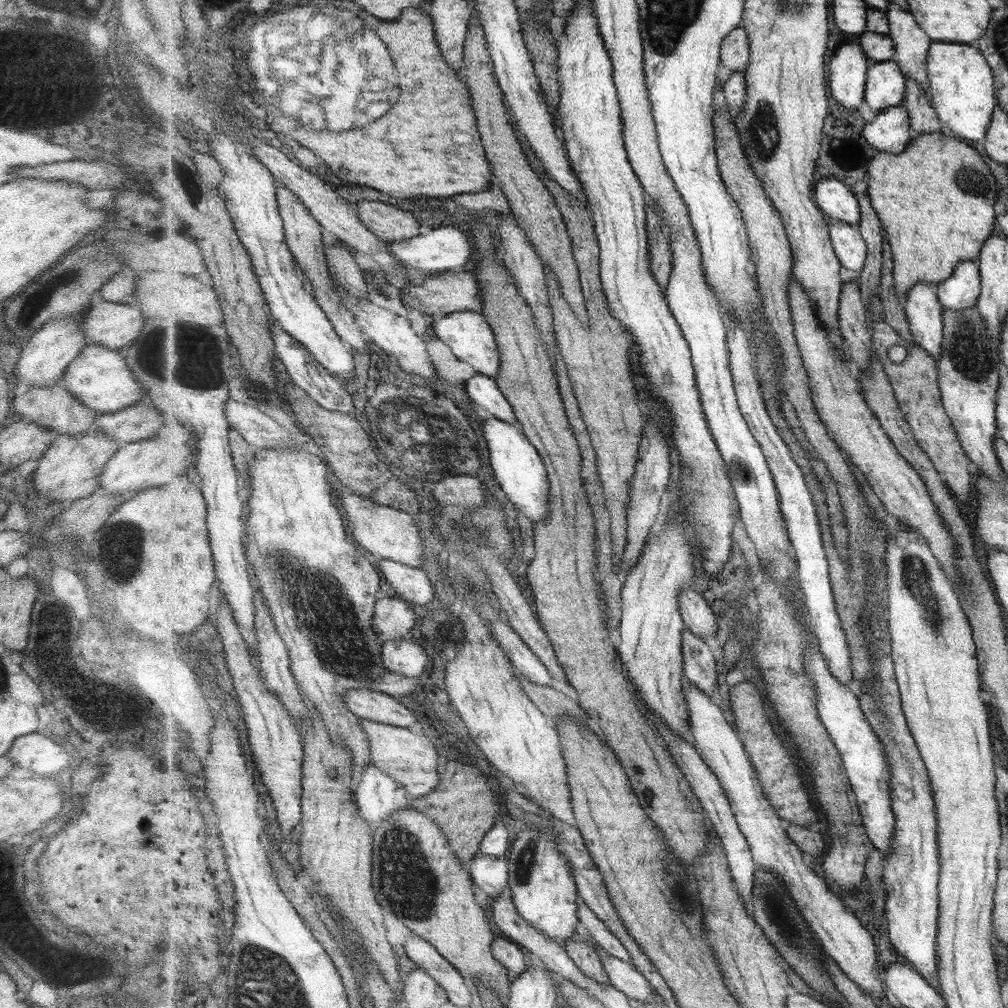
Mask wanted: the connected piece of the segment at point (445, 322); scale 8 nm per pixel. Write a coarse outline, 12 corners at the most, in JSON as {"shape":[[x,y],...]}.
{"shape":[[474,310],[436,317],[432,328],[459,360],[495,379],[494,330]]}

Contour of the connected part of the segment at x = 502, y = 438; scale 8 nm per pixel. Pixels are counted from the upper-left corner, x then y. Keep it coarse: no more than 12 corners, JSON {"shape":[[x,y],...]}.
{"shape":[[490,416],[482,434],[508,500],[549,516],[546,462],[519,425]]}

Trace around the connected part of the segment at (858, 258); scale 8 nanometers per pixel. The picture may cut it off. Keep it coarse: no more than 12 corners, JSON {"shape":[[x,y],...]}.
{"shape":[[830,219],[842,265],[861,272],[868,244],[858,226]]}

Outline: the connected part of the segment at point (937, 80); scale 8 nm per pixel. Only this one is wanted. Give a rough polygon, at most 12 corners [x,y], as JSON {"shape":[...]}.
{"shape":[[933,41],[929,97],[956,138],[987,138],[998,90],[977,46]]}

